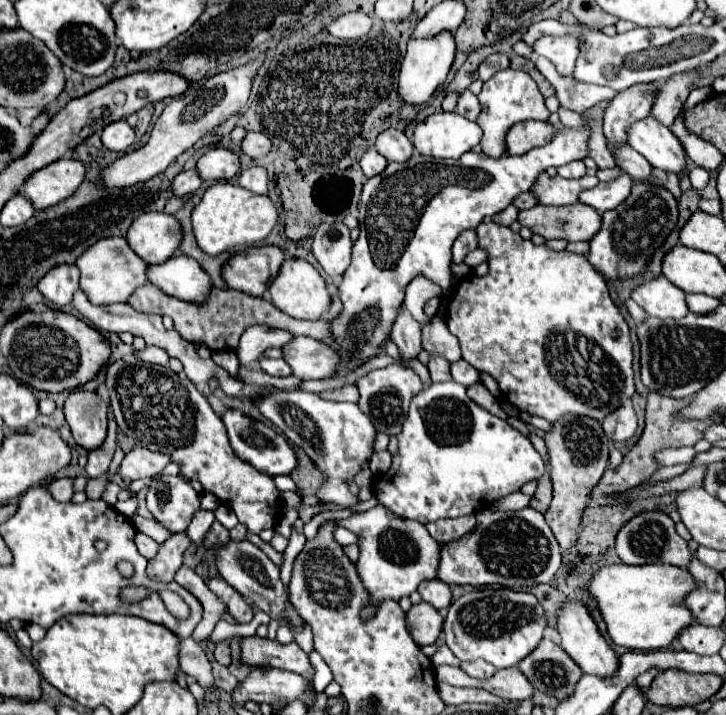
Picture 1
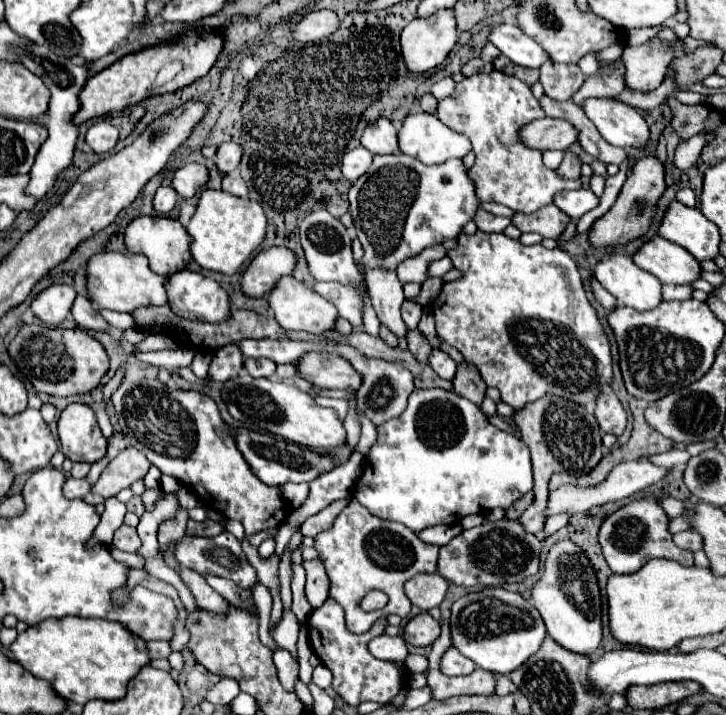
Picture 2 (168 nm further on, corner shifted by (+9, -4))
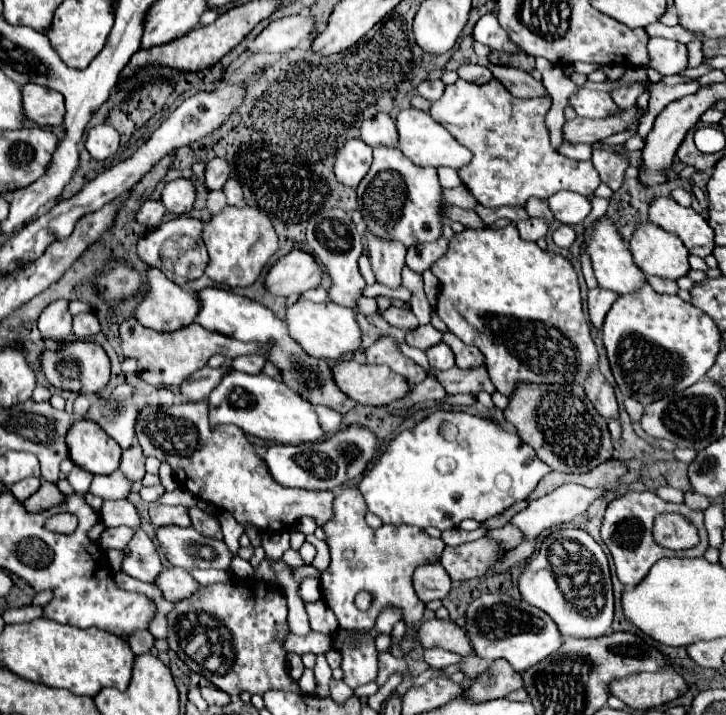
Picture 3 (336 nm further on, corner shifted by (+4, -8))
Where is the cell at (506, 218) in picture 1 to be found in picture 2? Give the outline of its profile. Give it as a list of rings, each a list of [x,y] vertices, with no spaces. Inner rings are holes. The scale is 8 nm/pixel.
[[[477,210],[473,222],[477,224],[479,230],[485,230],[485,232],[503,232],[511,224],[511,218],[493,216],[493,214],[485,212],[485,210]]]

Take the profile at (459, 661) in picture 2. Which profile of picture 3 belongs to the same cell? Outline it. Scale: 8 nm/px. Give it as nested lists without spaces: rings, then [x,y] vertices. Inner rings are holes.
[[[430,648],[430,650],[424,650],[424,660],[432,668],[446,668],[446,666],[462,664],[464,656],[454,654],[454,652],[446,652],[446,650],[440,650],[440,648]]]

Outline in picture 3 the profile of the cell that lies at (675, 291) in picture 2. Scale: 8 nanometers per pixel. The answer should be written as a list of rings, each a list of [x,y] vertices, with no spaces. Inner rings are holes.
[[[648,278],[648,284],[658,292],[658,294],[678,294],[678,284],[674,280],[660,280],[660,278]]]

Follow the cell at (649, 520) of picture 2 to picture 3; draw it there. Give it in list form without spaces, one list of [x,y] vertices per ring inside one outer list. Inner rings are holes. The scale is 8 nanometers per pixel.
[[[650,490],[628,492],[628,494],[624,494],[624,496],[620,496],[620,498],[616,498],[616,500],[612,500],[608,504],[606,514],[604,514],[604,522],[602,522],[602,540],[604,540],[604,544],[608,546],[608,550],[610,550],[612,558],[614,558],[618,580],[624,586],[630,586],[630,588],[636,586],[648,574],[652,564],[658,562],[660,558],[670,558],[670,556],[680,556],[680,554],[694,558],[694,556],[702,556],[706,552],[706,548],[708,548],[708,536],[706,536],[706,530],[704,530],[704,514],[690,510],[686,504],[664,502],[662,498],[658,498]],[[668,512],[684,516],[696,526],[698,536],[700,536],[698,546],[688,548],[688,550],[670,550],[670,548],[662,548],[660,544],[656,544],[654,534],[652,534],[654,518],[658,514],[668,514]]]

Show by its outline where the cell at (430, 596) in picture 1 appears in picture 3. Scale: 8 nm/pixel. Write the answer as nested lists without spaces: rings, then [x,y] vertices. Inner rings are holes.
[[[438,562],[432,566],[420,566],[414,572],[414,590],[424,604],[444,600],[452,590],[452,580]]]

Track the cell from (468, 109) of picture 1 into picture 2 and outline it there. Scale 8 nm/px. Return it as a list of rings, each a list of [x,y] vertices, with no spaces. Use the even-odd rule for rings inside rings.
[[[443,78],[443,80],[439,80],[439,82],[435,82],[435,84],[431,86],[431,94],[433,94],[437,100],[447,98],[453,90],[455,90],[455,82],[453,82],[451,78]]]

